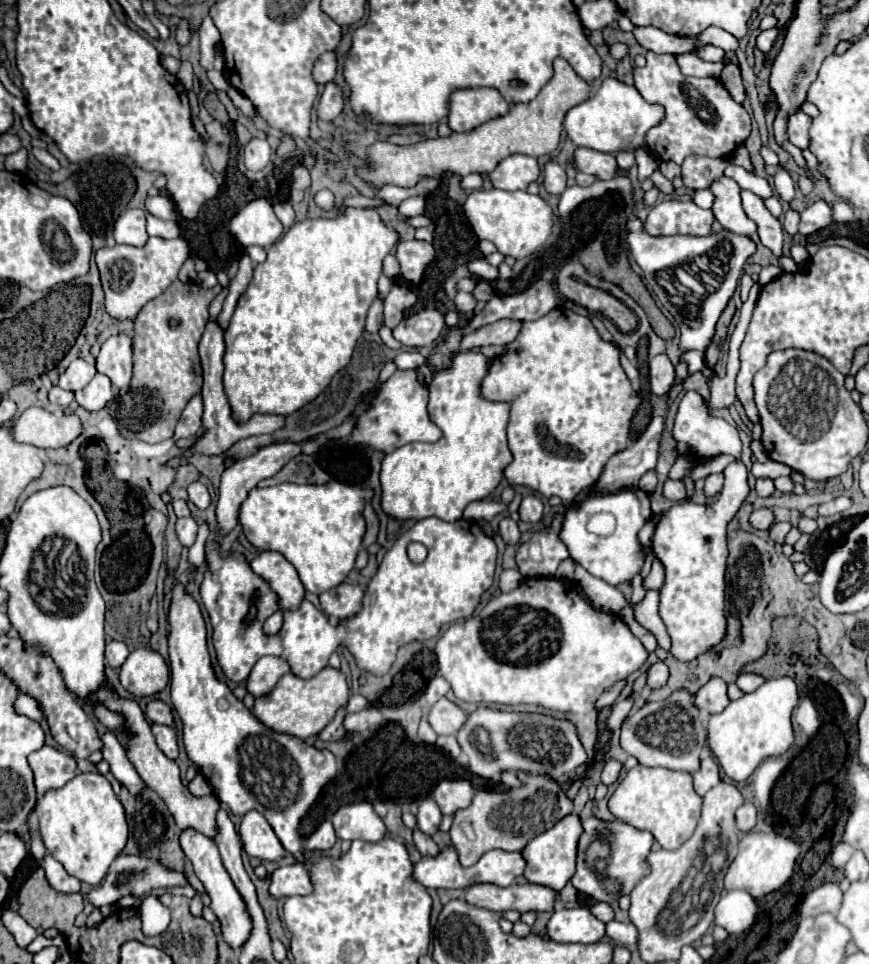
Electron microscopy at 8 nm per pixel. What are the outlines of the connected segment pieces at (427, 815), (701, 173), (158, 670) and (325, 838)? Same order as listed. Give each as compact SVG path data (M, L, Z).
M430 797L422 799L418 813L416 813L416 829L420 829L426 835L434 835L438 831L440 819L442 819L442 813L438 805Z
M686 157L682 163L682 181L688 189L706 189L712 181L720 179L728 161L726 159L712 159L712 157Z
M136 649L120 667L120 683L134 697L152 697L168 685L170 671L164 659L152 651Z
M324 821L310 837L306 843L306 851L326 851L336 843L336 831L330 821Z

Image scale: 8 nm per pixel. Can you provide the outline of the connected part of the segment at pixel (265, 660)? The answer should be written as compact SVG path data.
M262 657L262 659L258 659L258 663L252 669L252 673L246 681L246 689L254 697L268 695L276 687L276 683L280 681L280 677L288 671L290 671L290 667L284 659L280 659L280 657Z

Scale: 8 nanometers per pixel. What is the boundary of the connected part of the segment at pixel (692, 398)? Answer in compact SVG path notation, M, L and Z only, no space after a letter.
M688 391L680 401L676 421L674 421L674 437L676 437L676 441L686 441L692 445L692 453L694 453L696 461L716 457L716 455L734 455L736 459L740 459L742 447L740 447L738 429L732 427L730 423L726 423L724 419L708 415L702 397L696 391Z

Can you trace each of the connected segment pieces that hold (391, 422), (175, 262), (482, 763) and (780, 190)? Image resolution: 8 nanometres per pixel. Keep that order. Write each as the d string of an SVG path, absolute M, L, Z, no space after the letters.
M414 369L394 371L394 375L386 383L382 383L380 387L372 387L368 393L364 393L362 401L368 401L368 411L364 411L356 419L348 439L336 439L332 441L332 445L336 447L364 445L374 451L392 453L394 449L414 441L436 443L442 437L440 427L430 419L428 413L428 387L418 381Z
M150 237L144 247L114 245L98 249L94 257L106 293L106 311L116 319L134 319L150 299L162 295L168 289L168 285L178 277L180 267L186 261L188 253L190 247L184 237L176 239Z
M478 707L458 731L458 743L468 757L468 769L492 781L500 781L504 771L524 771L528 775L546 775L564 785L574 777L576 767L586 763L586 751L574 723L542 713L508 713Z
M780 169L776 175L774 175L774 189L776 193L780 195L780 199L784 201L792 201L794 199L794 189L796 189L796 183L792 181L790 173L786 169Z

